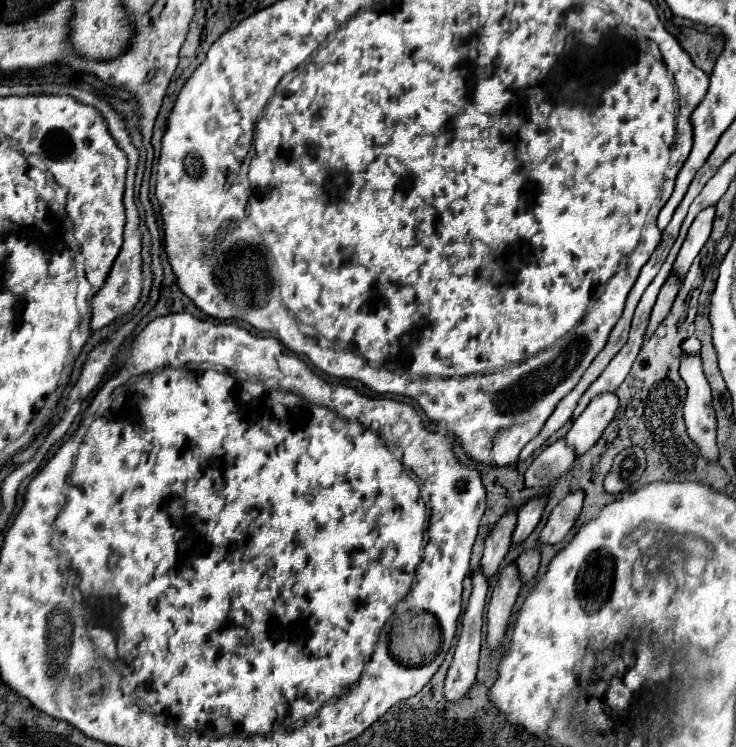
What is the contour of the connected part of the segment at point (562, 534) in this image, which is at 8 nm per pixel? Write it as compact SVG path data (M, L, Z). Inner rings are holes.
M572 492L568 494L550 514L546 526L540 532L538 542L540 544L558 544L566 538L566 534L572 530L574 522L578 520L580 508L582 508L584 492Z

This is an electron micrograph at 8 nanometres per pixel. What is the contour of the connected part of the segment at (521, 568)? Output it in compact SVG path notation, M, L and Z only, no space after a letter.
M538 548L526 550L526 552L518 558L516 566L518 566L518 572L520 572L522 584L528 584L528 582L538 574L538 566L540 566L540 552L538 552Z

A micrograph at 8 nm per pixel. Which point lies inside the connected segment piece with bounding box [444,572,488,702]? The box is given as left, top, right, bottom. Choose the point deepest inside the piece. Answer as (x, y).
(462, 672)

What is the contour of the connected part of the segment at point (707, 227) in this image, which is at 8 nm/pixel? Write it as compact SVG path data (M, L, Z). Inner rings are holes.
M706 208L692 222L692 226L688 230L688 238L684 240L684 244L678 252L678 258L674 262L674 276L678 278L678 282L684 280L684 276L690 270L690 264L694 262L694 258L698 256L702 246L708 242L710 232L712 232L712 220L714 220L714 208Z

